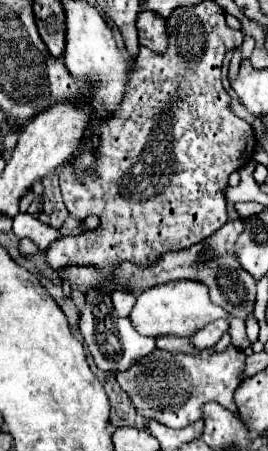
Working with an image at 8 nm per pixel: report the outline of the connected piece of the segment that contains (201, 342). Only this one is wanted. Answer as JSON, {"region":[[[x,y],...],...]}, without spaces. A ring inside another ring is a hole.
{"region":[[[215,320],[211,324],[205,324],[203,328],[199,328],[199,332],[189,336],[189,342],[195,348],[211,348],[217,344],[217,340],[229,330],[229,324],[225,320]]]}

